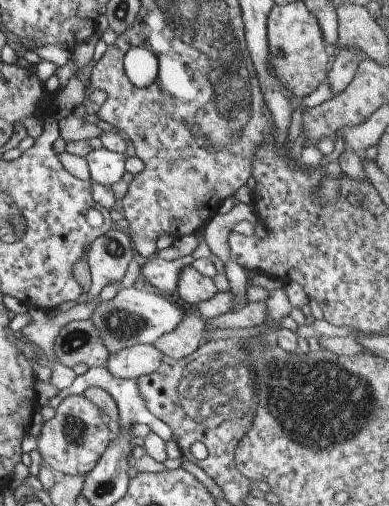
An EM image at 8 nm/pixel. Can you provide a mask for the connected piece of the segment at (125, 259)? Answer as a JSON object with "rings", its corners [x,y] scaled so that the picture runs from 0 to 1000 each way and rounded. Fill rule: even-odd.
{"rings":[[[298,447],[247,468],[229,484],[221,504],[231,530],[226,587],[254,587],[262,567],[306,559],[344,508],[339,480],[316,447]]]}

